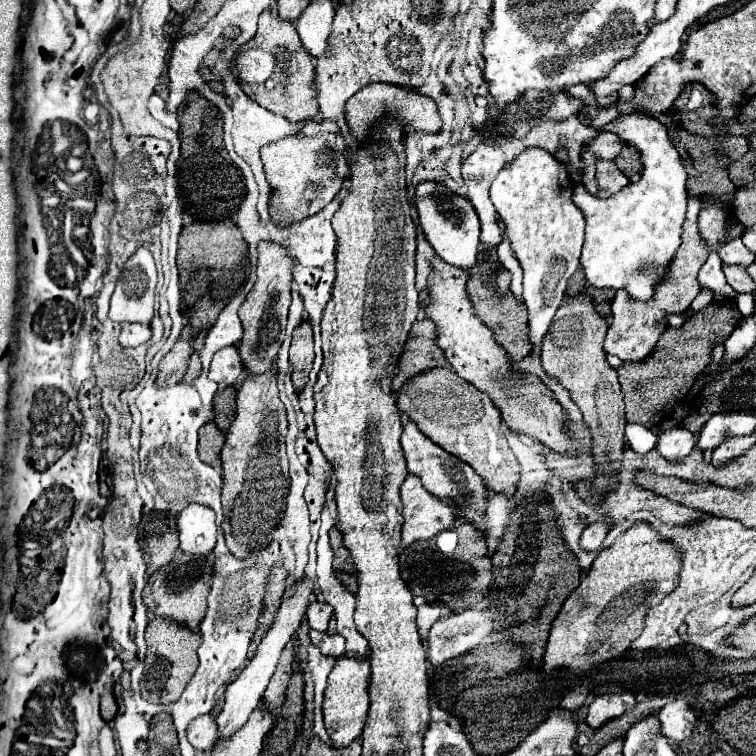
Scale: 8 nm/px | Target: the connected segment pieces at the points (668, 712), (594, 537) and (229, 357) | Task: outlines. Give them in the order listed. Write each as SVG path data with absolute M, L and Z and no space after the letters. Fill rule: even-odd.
M680 699L680 701L670 701L668 705L664 705L662 711L658 713L658 719L662 723L662 733L674 743L680 743L690 737L696 715L692 707L688 707L688 703Z
M604 517L604 521L596 521L596 523L590 523L584 533L582 533L582 539L580 539L580 545L586 549L586 551L592 551L592 549L598 549L602 545L602 541L606 539L608 531L610 531L610 521L608 517Z
M232 345L232 347L220 349L214 355L208 379L216 381L218 385L236 385L242 373L244 373L244 363L240 359L238 349Z

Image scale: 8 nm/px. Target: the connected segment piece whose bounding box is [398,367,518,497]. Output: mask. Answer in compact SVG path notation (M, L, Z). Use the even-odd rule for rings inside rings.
M434 367L412 377L398 391L398 405L426 437L474 467L490 491L512 497L518 483L518 463L502 433L502 415L488 395L460 379L452 369Z

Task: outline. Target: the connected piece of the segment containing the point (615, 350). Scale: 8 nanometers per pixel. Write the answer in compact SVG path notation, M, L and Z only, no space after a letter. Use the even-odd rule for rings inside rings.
M688 199L688 213L682 227L682 245L678 247L672 263L668 265L668 273L664 279L654 287L654 295L650 301L634 301L628 293L616 291L616 297L612 301L612 325L608 327L608 335L604 341L604 351L608 355L616 355L622 361L640 361L652 353L652 347L656 347L662 331L664 331L664 319L672 313L684 313L688 305L700 292L698 284L698 272L700 267L708 259L708 245L700 239L698 231L698 199Z

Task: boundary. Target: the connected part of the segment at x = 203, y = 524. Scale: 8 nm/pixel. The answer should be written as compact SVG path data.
M190 503L178 515L180 549L190 555L208 555L216 545L216 513L202 503Z

